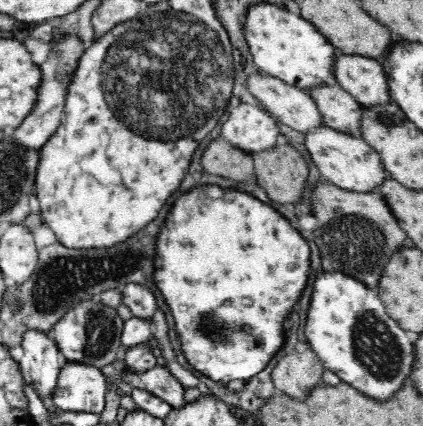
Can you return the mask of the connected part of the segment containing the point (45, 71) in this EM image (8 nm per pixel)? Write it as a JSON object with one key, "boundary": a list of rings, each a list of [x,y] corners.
{"boundary":[[[60,31],[50,41],[48,57],[38,65],[42,77],[36,91],[36,103],[32,107],[32,113],[22,121],[20,129],[16,129],[16,135],[20,135],[20,143],[26,143],[28,147],[41,147],[56,131],[61,123],[61,115],[66,105],[66,96],[72,78],[87,49],[88,45],[79,31]]]}

